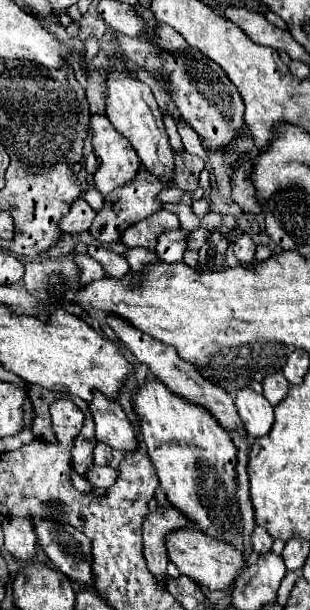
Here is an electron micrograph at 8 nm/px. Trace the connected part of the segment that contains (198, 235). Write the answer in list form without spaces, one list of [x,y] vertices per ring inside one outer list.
[[[199,227],[199,229],[191,231],[187,247],[189,247],[189,249],[201,249],[201,247],[205,245],[205,241],[207,241],[207,235],[209,235],[209,231],[207,231],[207,229],[203,229],[203,227]]]

